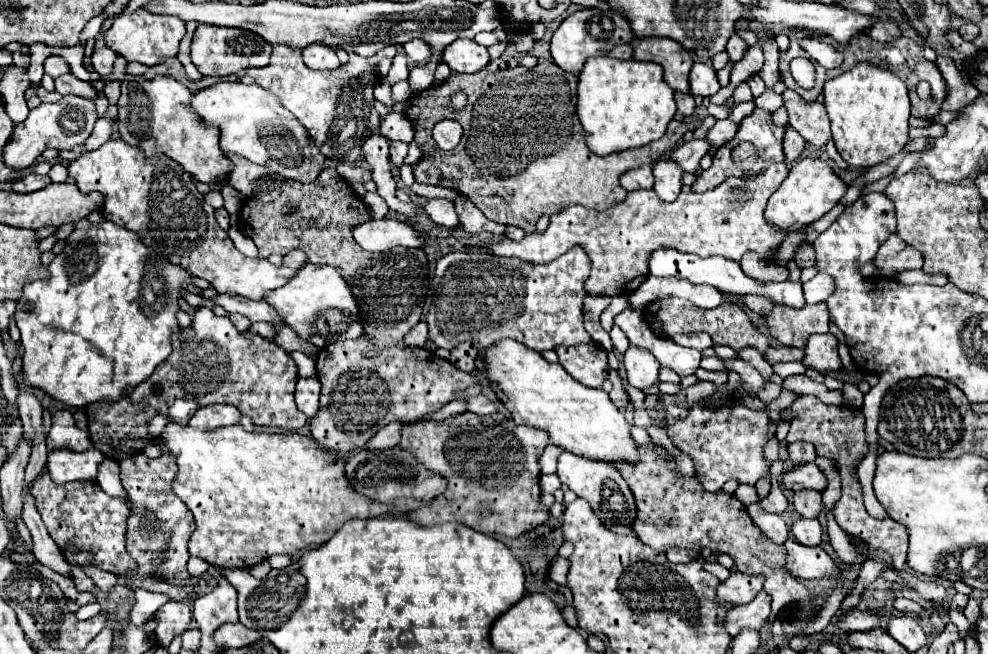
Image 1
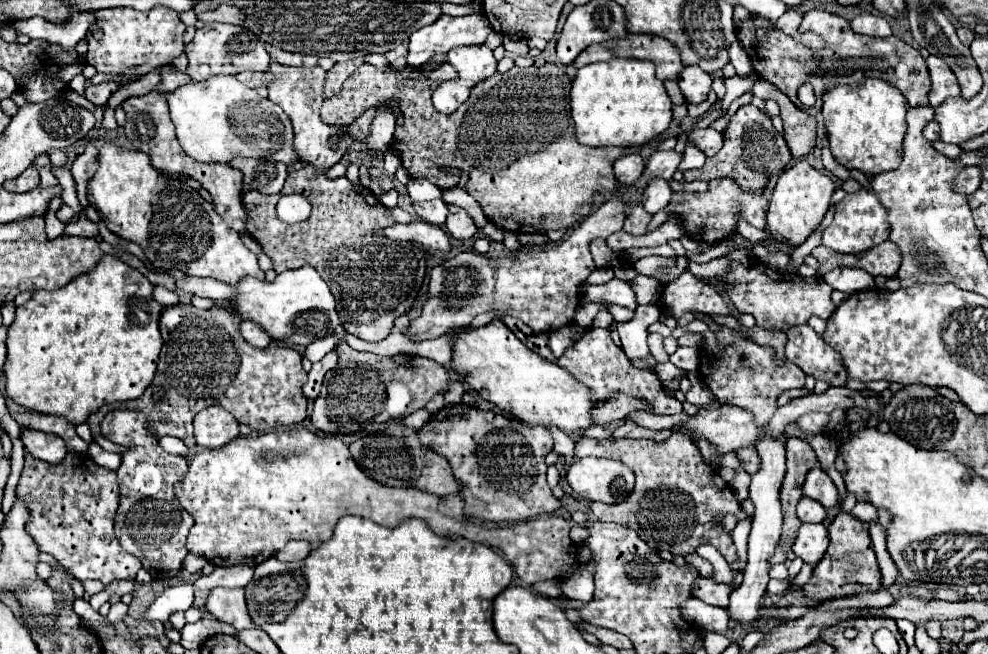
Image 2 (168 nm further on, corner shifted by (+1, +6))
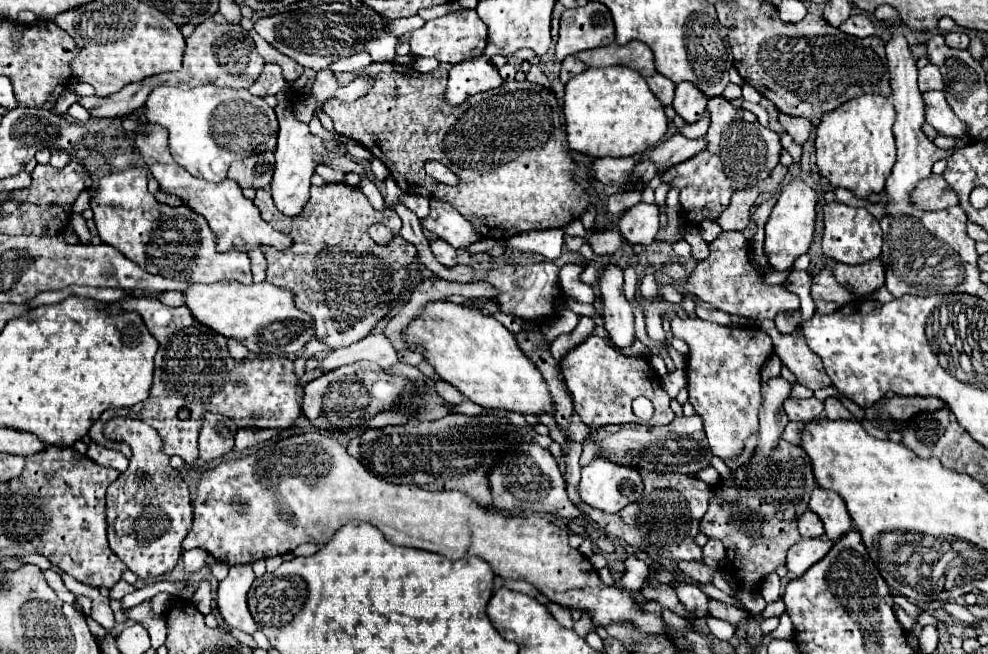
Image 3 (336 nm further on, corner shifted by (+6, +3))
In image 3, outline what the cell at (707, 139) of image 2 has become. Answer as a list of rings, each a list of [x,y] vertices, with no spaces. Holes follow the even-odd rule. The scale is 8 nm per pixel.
[[[677,132],[669,140],[653,146],[649,152],[649,160],[653,160],[657,164],[659,172],[663,172],[665,168],[679,164],[679,162],[685,162],[687,158],[693,158],[703,150],[705,150],[703,136],[691,140],[691,138],[685,138],[681,132]]]

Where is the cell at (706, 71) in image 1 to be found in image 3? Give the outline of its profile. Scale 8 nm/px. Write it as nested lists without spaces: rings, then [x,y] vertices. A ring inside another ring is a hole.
[[[693,82],[677,84],[673,108],[685,122],[697,122],[703,116],[707,102],[709,98]]]

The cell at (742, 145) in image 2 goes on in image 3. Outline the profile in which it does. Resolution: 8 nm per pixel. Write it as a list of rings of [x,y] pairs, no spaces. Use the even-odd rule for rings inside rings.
[[[723,96],[711,98],[707,110],[711,114],[711,126],[705,134],[707,150],[697,154],[697,158],[671,166],[663,174],[663,182],[669,182],[671,186],[677,186],[681,190],[679,202],[687,212],[685,220],[693,224],[699,224],[703,218],[715,220],[719,212],[727,208],[729,198],[735,190],[743,190],[765,182],[771,170],[779,164],[779,152],[781,152],[781,142],[777,132],[765,128],[755,114],[743,108],[735,108]]]

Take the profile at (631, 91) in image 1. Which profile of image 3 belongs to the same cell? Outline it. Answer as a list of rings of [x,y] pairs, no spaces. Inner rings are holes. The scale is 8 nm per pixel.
[[[627,66],[587,68],[565,84],[567,144],[573,152],[601,156],[633,156],[653,148],[667,134],[663,104],[649,90],[645,78]]]

